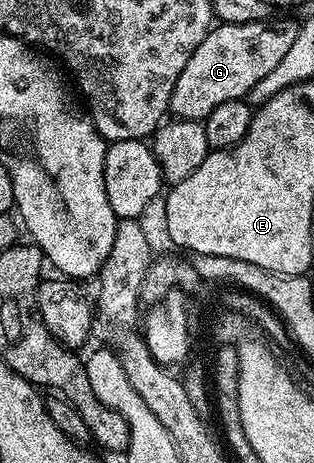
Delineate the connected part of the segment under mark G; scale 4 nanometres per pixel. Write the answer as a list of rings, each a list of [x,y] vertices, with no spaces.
[[[267,19],[256,23],[215,24],[206,38],[192,51],[192,59],[184,63],[184,71],[176,79],[169,112],[183,121],[202,121],[220,103],[243,100],[264,75],[269,75],[284,59],[288,47],[296,39],[297,24]]]

